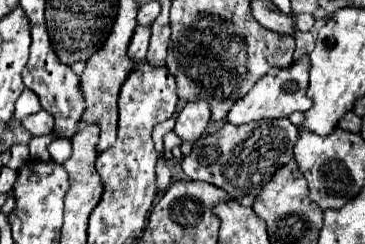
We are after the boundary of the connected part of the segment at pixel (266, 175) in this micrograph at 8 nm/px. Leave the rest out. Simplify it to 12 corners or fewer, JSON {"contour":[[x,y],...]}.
{"contour":[[290,119],[224,123],[182,169],[234,199],[256,197],[290,159]]}

